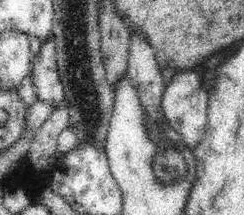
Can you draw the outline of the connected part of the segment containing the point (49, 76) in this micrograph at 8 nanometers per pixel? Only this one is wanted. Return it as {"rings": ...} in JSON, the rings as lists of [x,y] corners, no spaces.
{"rings":[[[48,36],[41,43],[39,54],[33,60],[32,80],[37,99],[52,104],[54,111],[65,98],[65,88],[56,64],[56,44],[52,36]]]}

